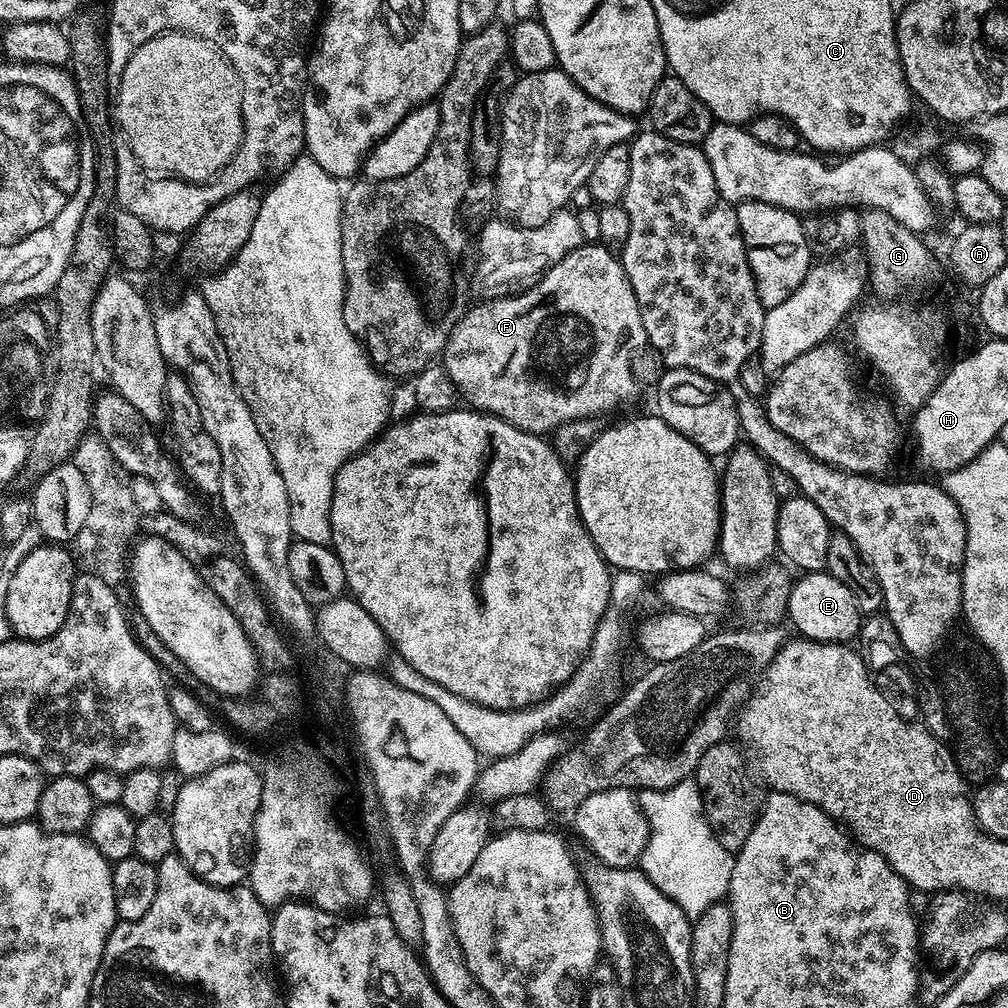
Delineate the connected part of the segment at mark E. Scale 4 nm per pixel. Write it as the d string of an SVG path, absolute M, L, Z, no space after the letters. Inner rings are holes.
M809 572L799 577L801 580L791 585L788 593L788 606L786 609L787 619L792 619L792 624L797 628L799 635L805 640L820 640L824 644L848 644L855 641L860 635L862 613L856 595L845 584L838 582L831 572Z

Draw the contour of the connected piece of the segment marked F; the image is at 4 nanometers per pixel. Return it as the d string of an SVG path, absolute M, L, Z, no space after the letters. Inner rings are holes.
M586 242L578 250L574 250L562 262L558 262L546 272L542 279L532 288L519 292L516 296L501 296L488 298L483 302L467 309L464 315L454 326L450 338L446 342L442 353L442 366L450 374L457 393L462 397L465 405L471 406L475 411L483 412L489 416L497 416L499 420L505 420L508 424L520 428L524 432L548 434L562 424L571 423L574 420L594 418L598 412L606 412L614 407L619 400L624 400L636 388L636 380L632 377L632 355L636 348L645 347L648 344L648 335L642 326L642 314L638 310L638 298L630 286L630 282L624 273L624 265L618 259L611 247L600 242ZM548 388L565 388L568 391L568 400L548 400Z

